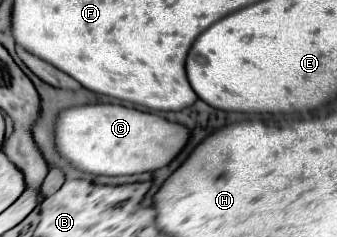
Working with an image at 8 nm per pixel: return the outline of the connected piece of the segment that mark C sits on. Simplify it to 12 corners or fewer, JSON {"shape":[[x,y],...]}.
{"shape":[[123,105],[55,119],[77,171],[133,175],[175,159],[189,131]]}

